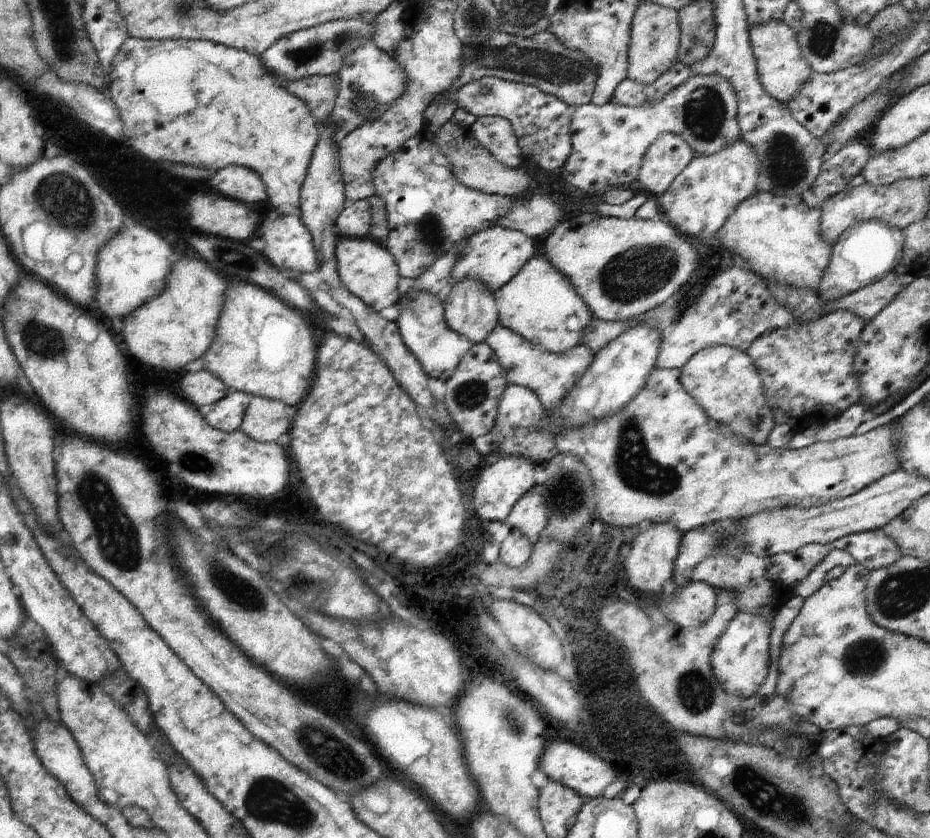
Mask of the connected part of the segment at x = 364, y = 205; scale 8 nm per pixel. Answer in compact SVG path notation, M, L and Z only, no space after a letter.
M366 199L347 204L336 218L340 237L363 238L372 231L371 207Z

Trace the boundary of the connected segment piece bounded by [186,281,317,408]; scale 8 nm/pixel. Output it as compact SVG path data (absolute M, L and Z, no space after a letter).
M241 281L234 282L234 284L229 282L225 306L218 318L216 337L210 349L198 362L194 362L186 368L196 370L198 364L202 362L204 371L210 372L215 378L218 378L228 390L239 391L252 397L273 399L287 406L298 408L312 386L316 354L311 326L308 326L303 314L283 304L278 298L258 286Z

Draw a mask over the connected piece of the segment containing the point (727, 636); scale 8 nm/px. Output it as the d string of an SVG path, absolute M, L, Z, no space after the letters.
M736 611L734 618L728 623L726 632L716 640L714 650L711 650L711 670L718 679L720 686L730 696L736 698L750 698L757 695L757 691L768 676L770 668L770 624L760 614L746 614Z

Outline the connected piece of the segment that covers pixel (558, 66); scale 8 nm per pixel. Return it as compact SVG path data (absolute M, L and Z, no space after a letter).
M497 31L480 45L464 45L463 55L460 76L445 93L438 95L424 112L424 128L428 128L434 134L438 133L446 122L452 120L458 109L457 103L450 95L483 77L497 77L504 81L536 86L544 93L556 96L572 107L590 103L596 87L597 65L584 53L561 44L549 31L534 34L531 38L521 38Z

